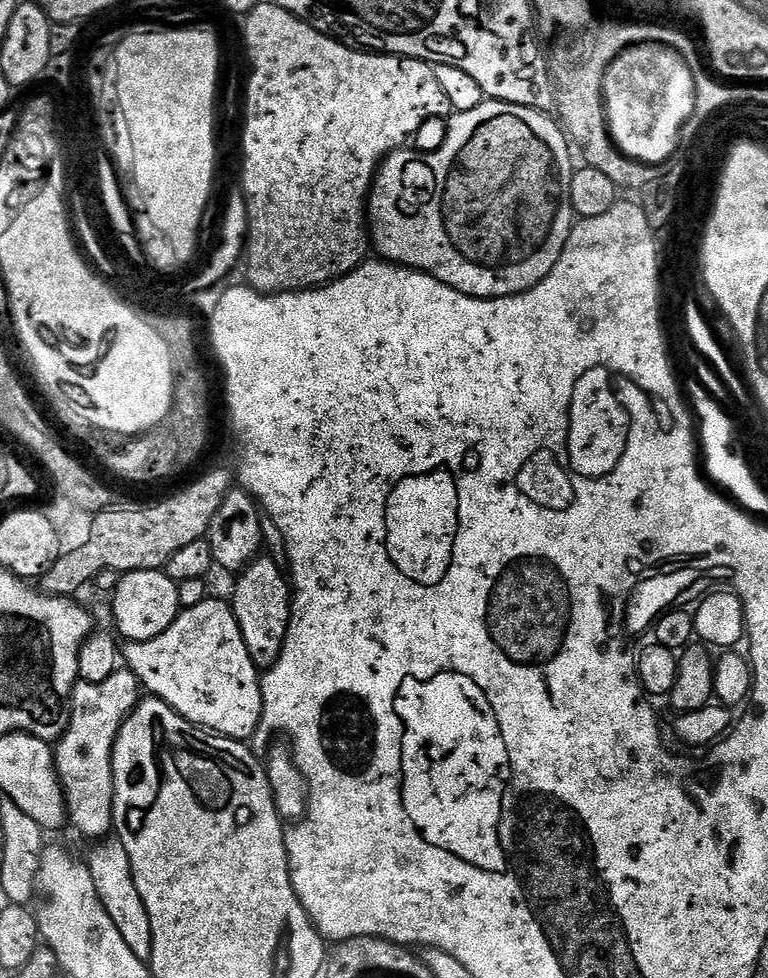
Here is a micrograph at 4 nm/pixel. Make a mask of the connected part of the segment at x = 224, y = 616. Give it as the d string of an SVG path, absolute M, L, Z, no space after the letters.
M205 598L193 608L185 608L176 621L158 638L146 642L129 643L126 648L126 668L136 675L141 689L155 699L166 702L182 718L196 727L217 736L229 736L232 740L251 741L262 714L262 694L260 693L261 673L246 650L242 630L234 618L231 607L220 600Z

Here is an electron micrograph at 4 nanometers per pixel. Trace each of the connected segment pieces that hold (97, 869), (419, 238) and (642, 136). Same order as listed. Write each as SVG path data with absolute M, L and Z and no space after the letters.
M108 838L101 841L87 857L86 863L91 870L91 877L98 892L99 901L105 906L118 932L126 941L126 946L134 951L139 960L149 961L152 956L153 931L150 930L150 918L146 913L145 903L142 902L138 888L134 885L133 871L130 870L129 855L120 840Z
M485 99L483 104L474 106L474 110L449 115L446 123L448 129L444 132L444 141L433 152L397 150L384 157L384 163L376 173L368 202L371 247L375 251L377 248L380 251L377 253L391 263L417 268L419 272L428 272L438 278L438 282L446 282L446 286L479 300L497 300L529 292L534 286L538 286L538 282L548 277L550 270L554 270L572 233L574 213L570 202L570 182L574 163L572 164L572 156L568 153L570 141L563 127L549 113L517 104L507 104L501 100Z
M632 44L612 57L604 75L604 114L608 117L608 130L613 144L629 161L641 160L644 164L671 161L677 155L680 131L695 109L695 82L678 53L664 44Z

